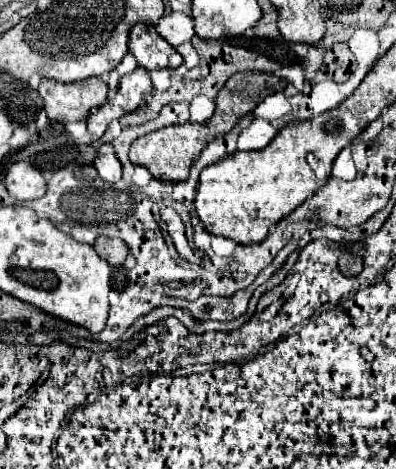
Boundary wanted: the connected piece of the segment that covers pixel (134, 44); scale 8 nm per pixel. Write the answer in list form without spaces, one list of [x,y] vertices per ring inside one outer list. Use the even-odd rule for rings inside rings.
[[[136,24],[130,32],[128,42],[130,54],[136,58],[138,66],[152,70],[162,68],[178,68],[182,64],[182,56],[148,24]]]

